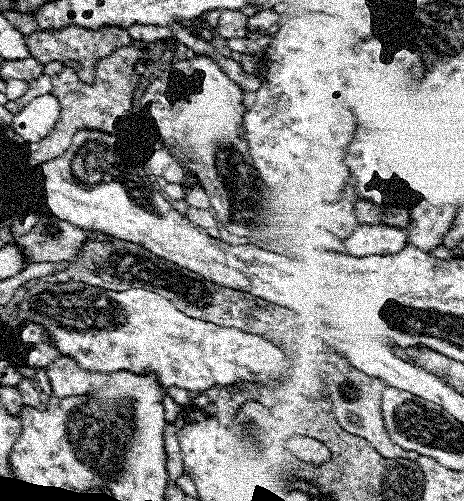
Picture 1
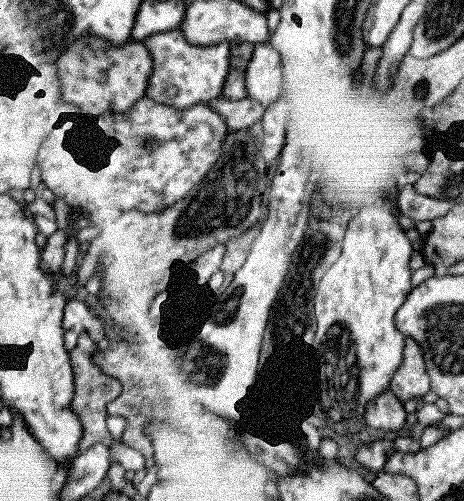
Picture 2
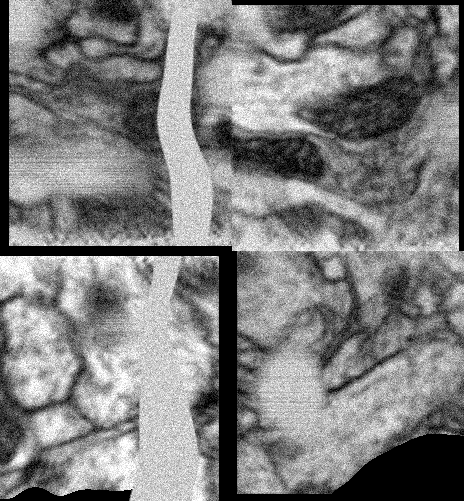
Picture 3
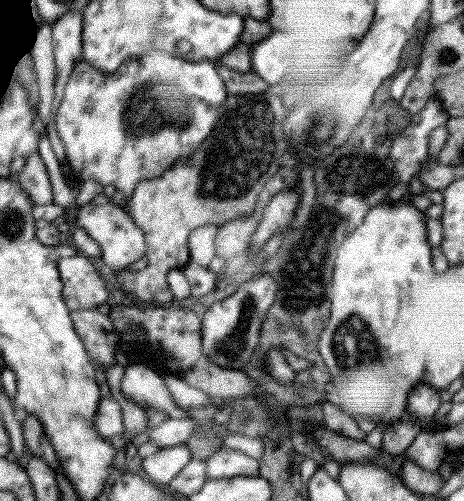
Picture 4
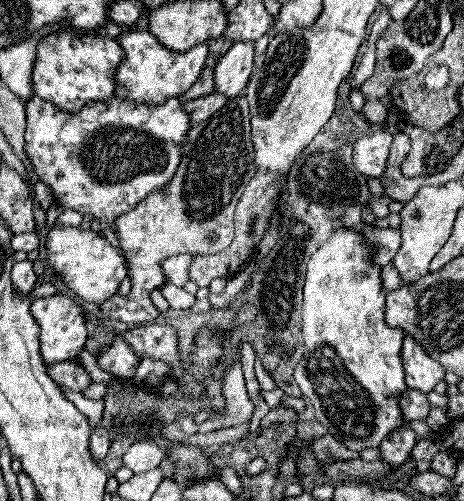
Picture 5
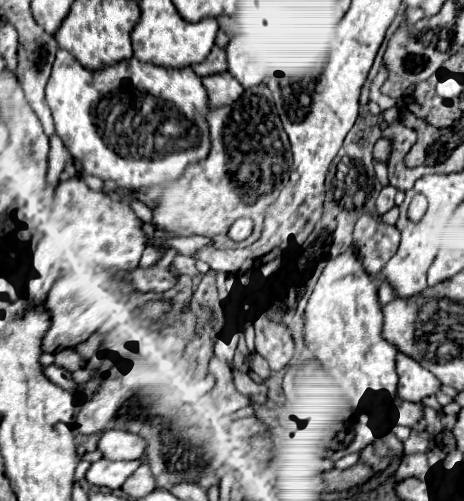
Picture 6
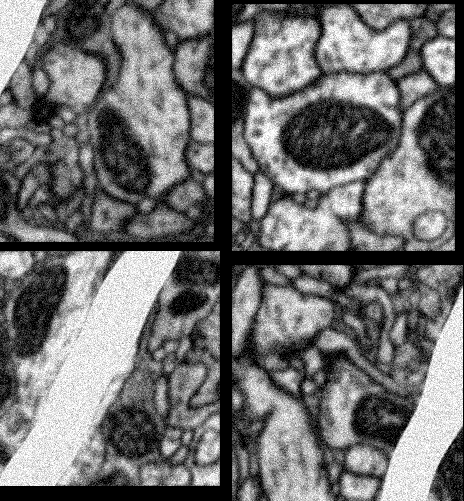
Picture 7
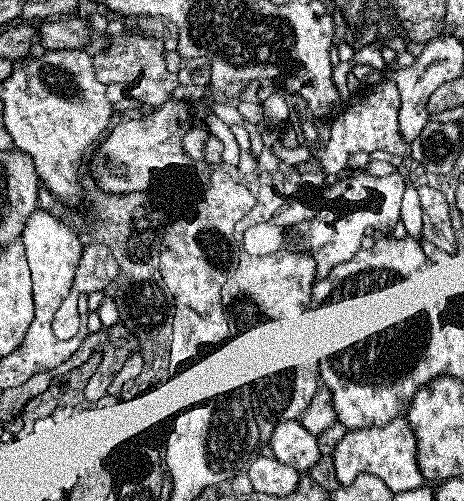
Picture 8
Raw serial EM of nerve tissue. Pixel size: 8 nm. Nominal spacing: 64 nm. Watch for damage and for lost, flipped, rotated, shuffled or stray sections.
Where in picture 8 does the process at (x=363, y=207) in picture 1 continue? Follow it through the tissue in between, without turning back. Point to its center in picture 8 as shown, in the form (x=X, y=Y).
(x=325, y=441)

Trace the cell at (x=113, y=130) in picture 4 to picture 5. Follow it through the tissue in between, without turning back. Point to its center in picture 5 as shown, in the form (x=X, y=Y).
(x=143, y=147)

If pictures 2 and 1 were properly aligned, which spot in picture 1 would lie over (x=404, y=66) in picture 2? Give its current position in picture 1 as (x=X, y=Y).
(x=377, y=378)

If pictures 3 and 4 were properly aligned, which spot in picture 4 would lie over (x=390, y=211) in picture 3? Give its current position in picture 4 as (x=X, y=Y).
(x=266, y=382)

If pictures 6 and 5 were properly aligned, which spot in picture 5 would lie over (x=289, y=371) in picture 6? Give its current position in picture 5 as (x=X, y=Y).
(x=304, y=369)

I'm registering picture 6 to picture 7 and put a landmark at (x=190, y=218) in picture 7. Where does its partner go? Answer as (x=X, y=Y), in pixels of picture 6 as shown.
(x=385, y=474)

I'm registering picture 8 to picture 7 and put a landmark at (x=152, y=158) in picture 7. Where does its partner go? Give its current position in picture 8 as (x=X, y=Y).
(x=38, y=97)

